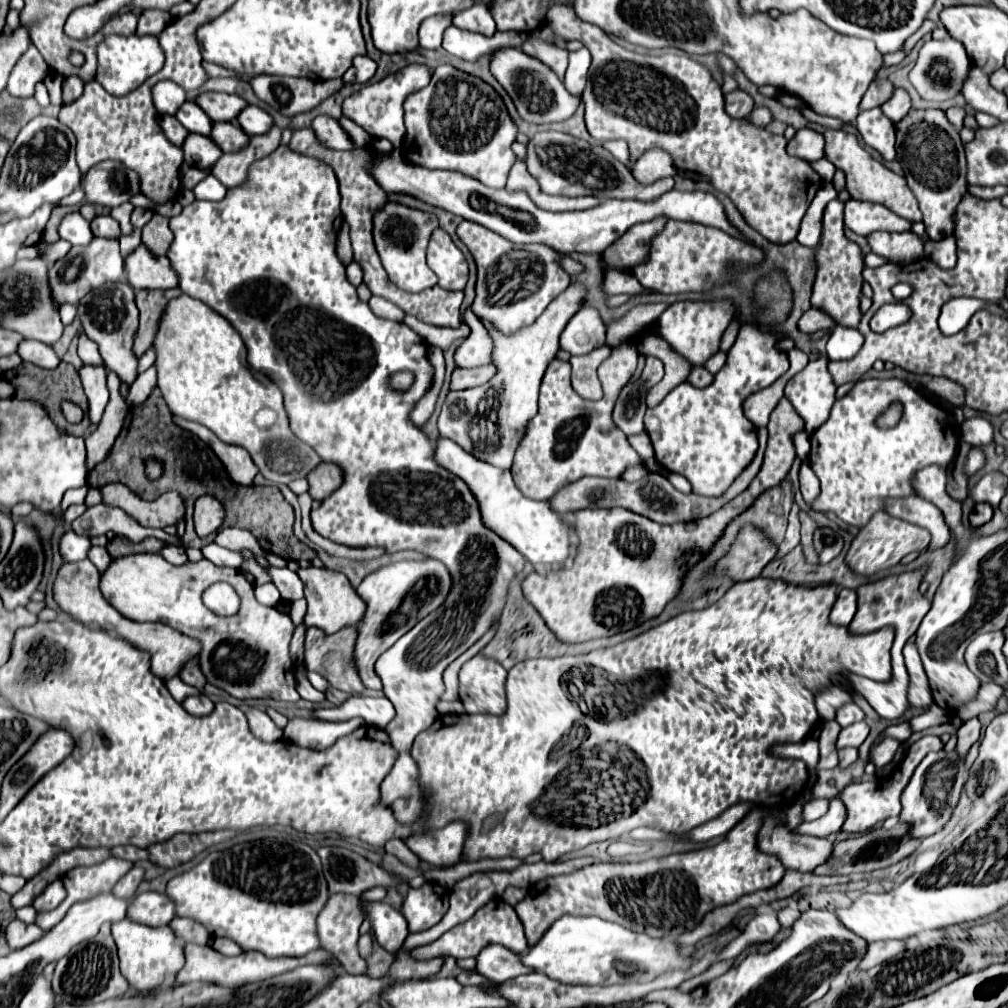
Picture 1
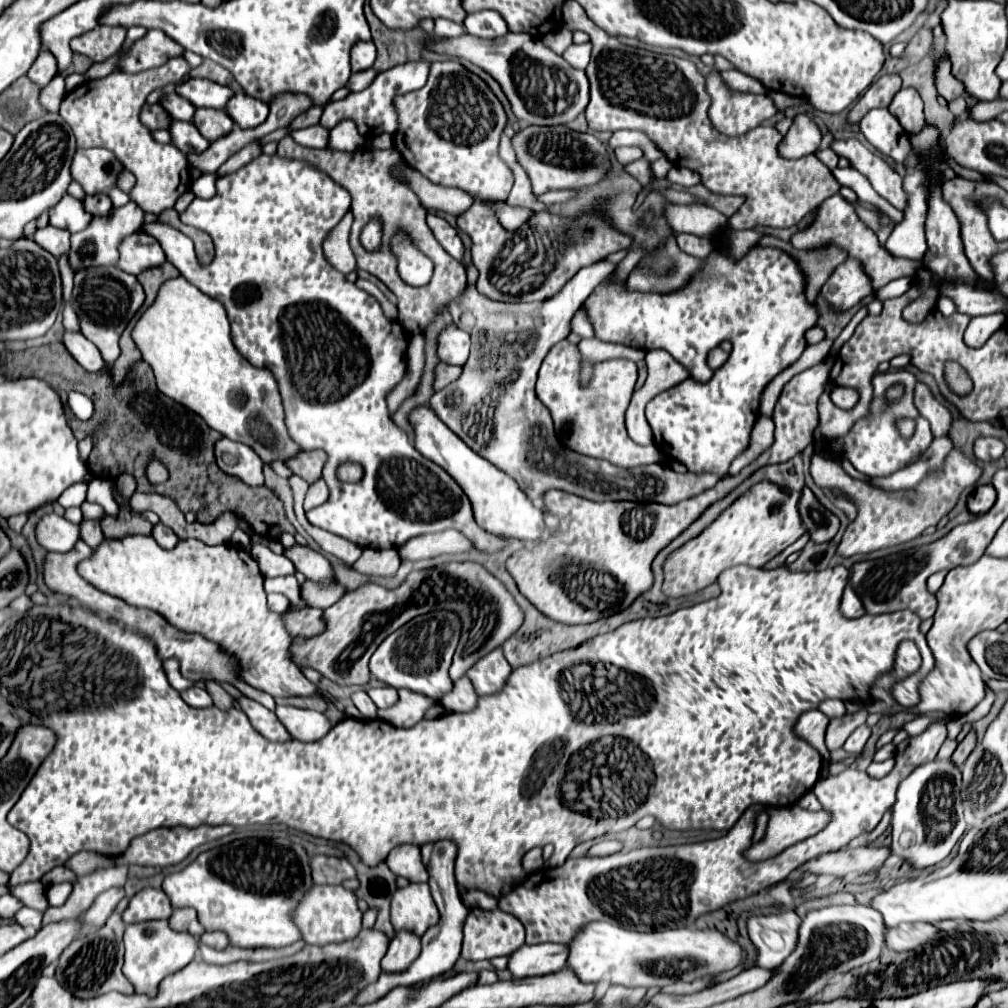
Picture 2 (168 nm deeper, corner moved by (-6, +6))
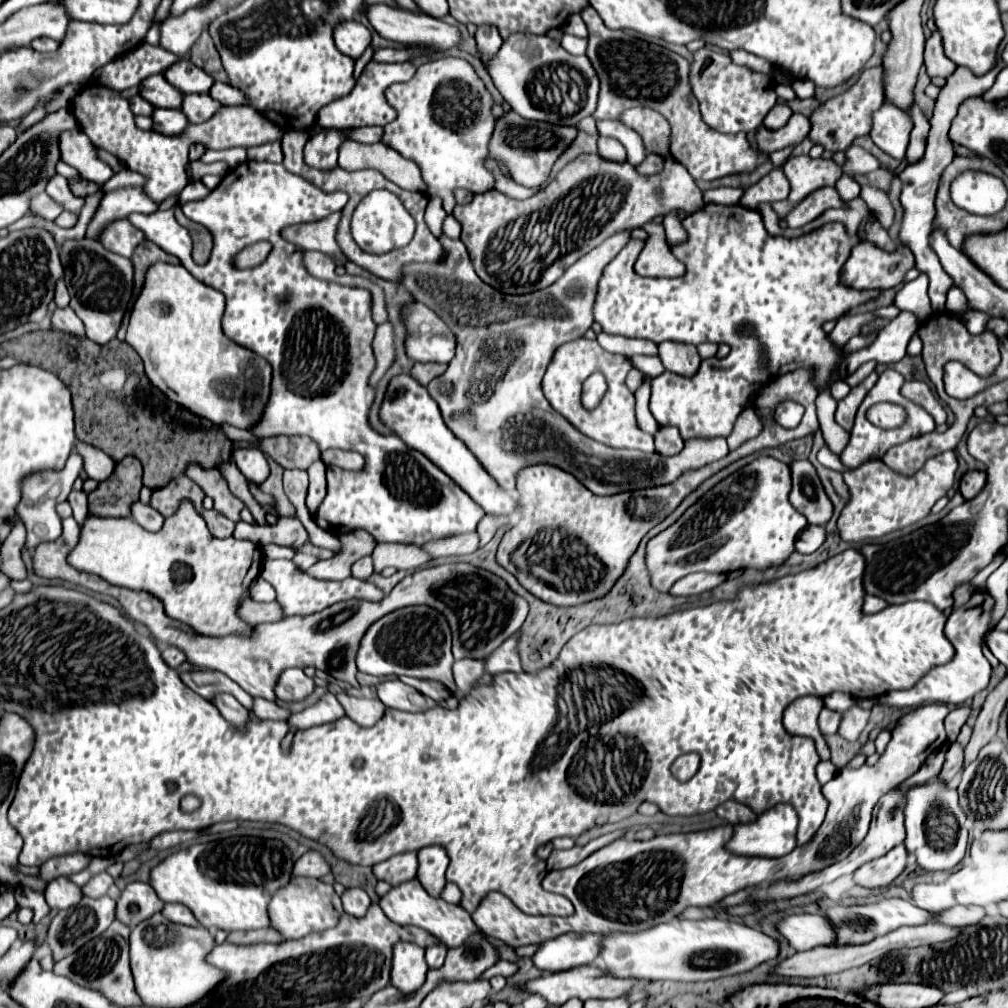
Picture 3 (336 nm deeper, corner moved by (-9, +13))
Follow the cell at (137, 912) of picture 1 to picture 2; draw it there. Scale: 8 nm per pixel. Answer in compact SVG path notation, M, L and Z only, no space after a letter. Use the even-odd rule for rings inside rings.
M146 887L130 899L126 911L122 913L122 921L130 925L152 919L168 919L170 915L172 915L172 905L170 899L164 895L164 891Z

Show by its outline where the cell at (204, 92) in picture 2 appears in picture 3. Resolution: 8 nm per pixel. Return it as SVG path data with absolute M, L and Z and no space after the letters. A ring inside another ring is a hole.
M179 60L177 64L173 64L165 70L163 76L183 94L209 94L211 86L215 84L215 80L203 68L187 60Z

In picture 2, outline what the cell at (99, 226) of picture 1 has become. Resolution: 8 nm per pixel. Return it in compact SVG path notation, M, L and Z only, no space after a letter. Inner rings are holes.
M86 195L82 203L92 215L108 215L112 209L112 201L108 195Z

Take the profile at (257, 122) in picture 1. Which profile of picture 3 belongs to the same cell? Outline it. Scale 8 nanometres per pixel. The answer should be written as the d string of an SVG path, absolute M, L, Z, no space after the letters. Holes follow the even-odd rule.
M217 82L217 84L213 84L209 94L215 100L219 100L223 106L249 106L249 98L239 88L235 88L231 84Z

